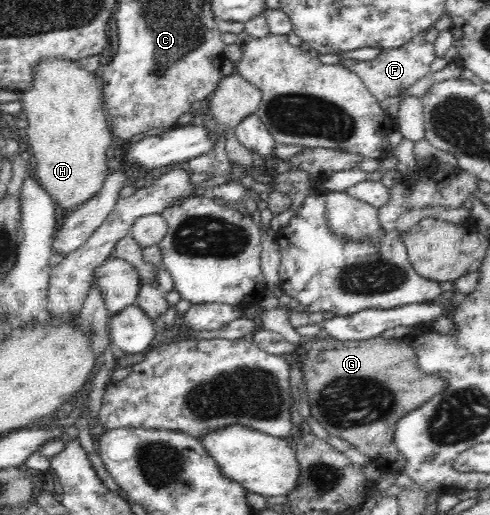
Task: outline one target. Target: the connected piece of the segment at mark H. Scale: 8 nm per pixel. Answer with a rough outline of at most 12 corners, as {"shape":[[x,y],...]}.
{"shape":[[46,60],[21,91],[30,160],[60,208],[111,170],[102,87]]}

